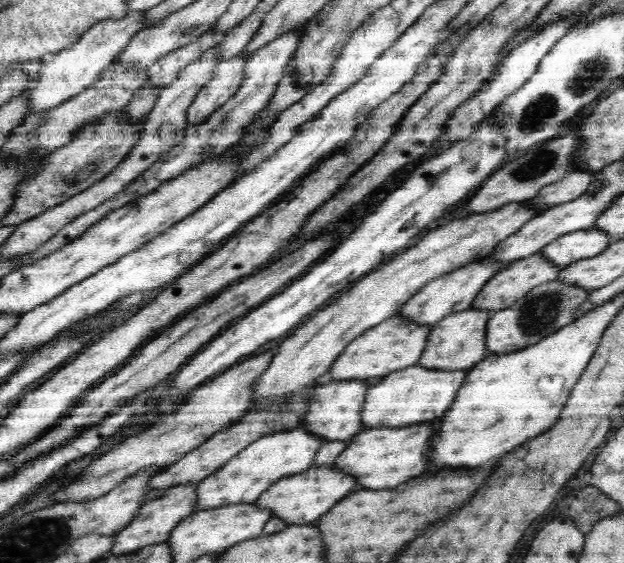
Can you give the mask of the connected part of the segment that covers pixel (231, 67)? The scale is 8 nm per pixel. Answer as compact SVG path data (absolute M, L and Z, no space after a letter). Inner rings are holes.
M239 53L215 66L213 78L197 93L187 111L188 125L199 125L239 90L248 58Z

